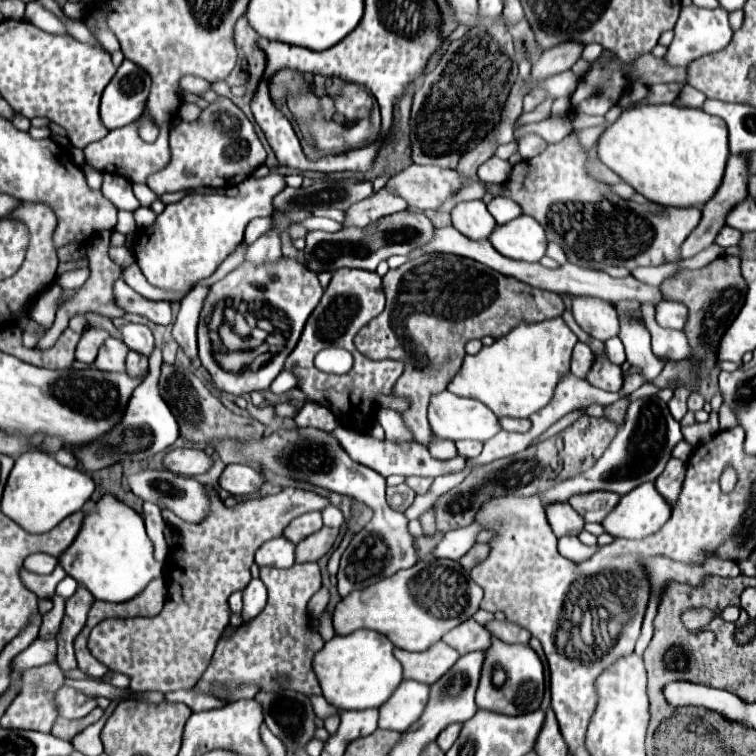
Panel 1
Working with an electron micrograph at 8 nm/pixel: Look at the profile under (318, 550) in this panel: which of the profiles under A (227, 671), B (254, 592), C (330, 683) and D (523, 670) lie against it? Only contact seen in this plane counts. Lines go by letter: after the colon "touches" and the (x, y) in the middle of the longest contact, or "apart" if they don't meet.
A: touches (305, 562)
B: apart
C: apart
D: apart

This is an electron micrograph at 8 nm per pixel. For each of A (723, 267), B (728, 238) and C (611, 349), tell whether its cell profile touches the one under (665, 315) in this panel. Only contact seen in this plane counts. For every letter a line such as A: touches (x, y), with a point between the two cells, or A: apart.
A: touches (684, 305)
B: apart
C: apart

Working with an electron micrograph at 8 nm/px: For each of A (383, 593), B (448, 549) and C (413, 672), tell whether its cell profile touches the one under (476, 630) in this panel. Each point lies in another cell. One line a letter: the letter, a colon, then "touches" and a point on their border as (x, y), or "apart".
A: touches (456, 626)
B: apart
C: touches (451, 646)

